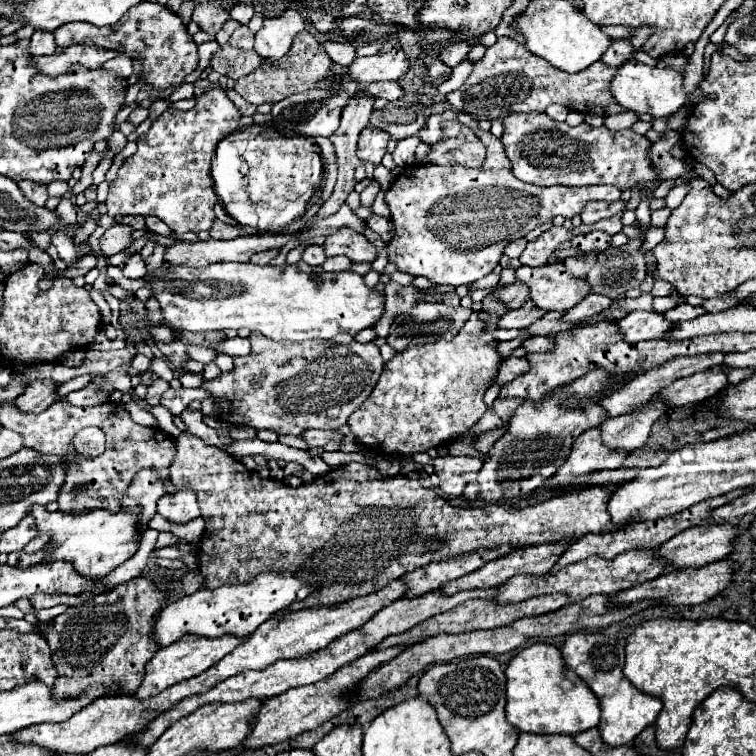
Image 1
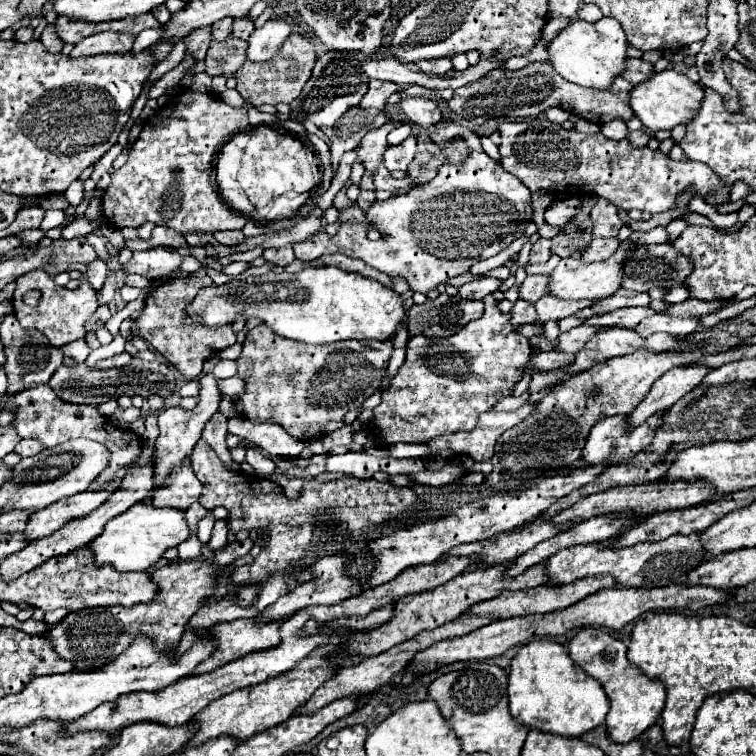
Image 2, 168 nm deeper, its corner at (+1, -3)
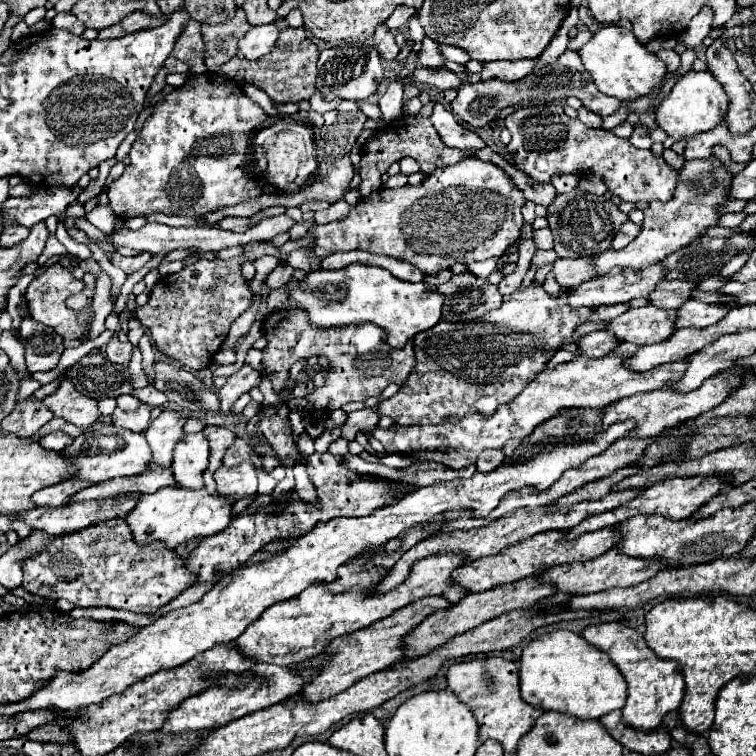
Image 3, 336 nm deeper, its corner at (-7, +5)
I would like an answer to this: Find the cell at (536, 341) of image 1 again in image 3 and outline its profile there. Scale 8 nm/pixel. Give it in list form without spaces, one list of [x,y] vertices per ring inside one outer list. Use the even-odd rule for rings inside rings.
[[[656,306],[630,308],[626,314],[612,320],[608,330],[626,342],[646,346],[670,338],[676,330],[674,318],[676,314],[672,310],[662,310]]]

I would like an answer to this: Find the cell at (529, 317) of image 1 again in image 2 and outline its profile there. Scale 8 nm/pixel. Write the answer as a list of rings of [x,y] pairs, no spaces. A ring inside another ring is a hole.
[[[542,296],[534,308],[538,314],[538,322],[544,324],[548,320],[560,320],[566,316],[572,316],[576,310],[584,306],[592,306],[594,302],[584,302],[584,300],[558,300],[554,296]]]

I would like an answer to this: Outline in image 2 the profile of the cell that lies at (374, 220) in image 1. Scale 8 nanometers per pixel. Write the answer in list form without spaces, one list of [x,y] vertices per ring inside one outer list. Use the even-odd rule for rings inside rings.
[[[362,190],[356,204],[366,212],[376,202],[376,190]]]

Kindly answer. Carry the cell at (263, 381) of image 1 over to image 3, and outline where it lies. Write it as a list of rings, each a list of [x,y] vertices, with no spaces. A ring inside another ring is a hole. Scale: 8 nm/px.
[[[278,310],[278,312],[270,314],[264,320],[264,336],[268,340],[268,346],[264,348],[262,364],[264,364],[266,372],[270,374],[270,382],[272,382],[276,392],[280,392],[284,388],[286,380],[290,378],[288,370],[296,360],[328,354],[332,370],[326,374],[326,386],[316,388],[304,400],[292,398],[288,402],[290,410],[298,406],[306,414],[312,414],[316,418],[326,416],[328,412],[332,412],[336,408],[342,408],[348,402],[364,402],[370,396],[380,396],[382,390],[392,382],[398,384],[398,386],[404,386],[410,372],[416,366],[414,342],[412,340],[402,350],[388,348],[388,344],[382,342],[382,358],[378,358],[378,356],[366,358],[352,344],[354,326],[334,326],[334,330],[324,330],[324,328],[318,330],[316,326],[310,326],[310,322],[306,322],[306,312],[304,310]]]

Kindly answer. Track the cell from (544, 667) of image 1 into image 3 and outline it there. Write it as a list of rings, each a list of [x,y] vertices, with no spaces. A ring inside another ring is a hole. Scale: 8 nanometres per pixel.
[[[570,630],[542,634],[522,650],[520,692],[532,706],[572,714],[582,720],[598,720],[622,708],[628,696],[626,680],[610,656]]]

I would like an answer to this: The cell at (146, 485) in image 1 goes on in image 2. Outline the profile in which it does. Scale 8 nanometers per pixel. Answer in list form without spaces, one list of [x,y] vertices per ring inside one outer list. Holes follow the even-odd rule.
[[[206,374],[198,380],[200,384],[200,402],[194,410],[186,412],[186,410],[180,410],[180,408],[168,408],[164,412],[158,414],[158,438],[156,438],[156,446],[154,446],[154,490],[142,500],[144,504],[152,504],[152,496],[158,488],[162,488],[162,482],[166,482],[166,478],[170,476],[170,470],[174,470],[174,466],[180,466],[188,456],[190,456],[190,450],[196,446],[202,430],[204,430],[204,424],[212,418],[212,414],[218,410],[218,402],[220,402],[220,390],[216,386],[216,378],[212,374]]]

